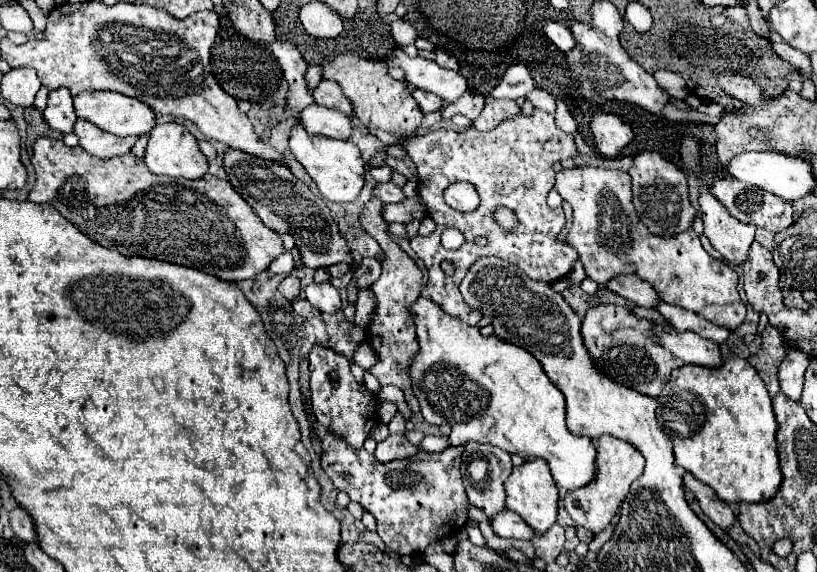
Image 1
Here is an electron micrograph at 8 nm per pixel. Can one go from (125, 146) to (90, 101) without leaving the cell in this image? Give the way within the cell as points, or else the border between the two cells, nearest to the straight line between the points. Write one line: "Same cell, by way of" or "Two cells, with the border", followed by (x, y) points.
Two cells, with the border (77, 119), (88, 120), (88, 122), (95, 124), (103, 131), (110, 132), (114, 136), (139, 137)

